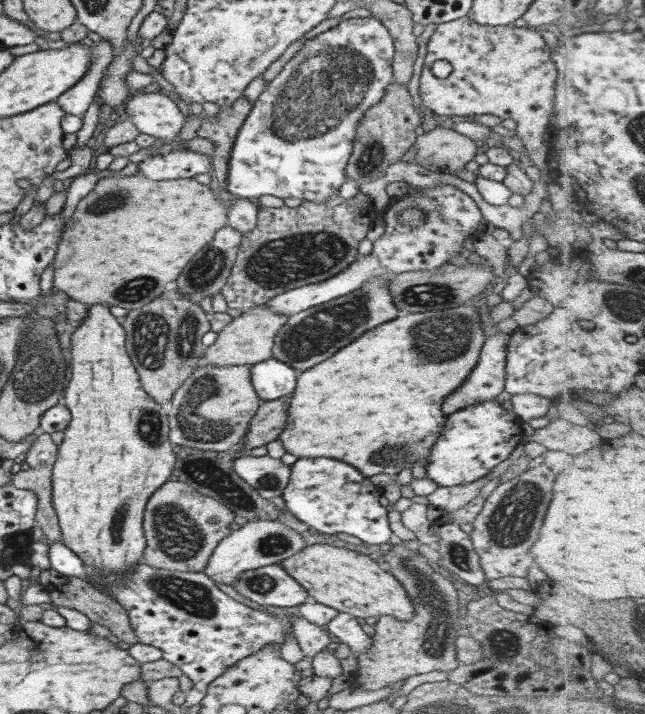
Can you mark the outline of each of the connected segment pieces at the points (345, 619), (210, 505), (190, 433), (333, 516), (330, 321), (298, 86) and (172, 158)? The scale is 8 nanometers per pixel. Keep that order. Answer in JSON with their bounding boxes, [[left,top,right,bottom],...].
[[325,613,371,660],[143,481,235,572],[167,364,263,452],[282,457,393,544],[272,275,401,372],[225,17,394,204],[138,149,212,180]]

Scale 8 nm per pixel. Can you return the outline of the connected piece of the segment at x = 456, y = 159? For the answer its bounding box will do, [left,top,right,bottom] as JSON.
[415,127,477,174]

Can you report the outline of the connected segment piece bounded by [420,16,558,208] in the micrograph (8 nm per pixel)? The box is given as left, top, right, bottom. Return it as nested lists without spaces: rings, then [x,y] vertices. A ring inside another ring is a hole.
[[[470,16],[450,22],[437,24],[436,30],[428,40],[424,69],[420,76],[420,99],[426,108],[439,116],[464,116],[492,114],[503,120],[510,118],[517,124],[515,133],[522,139],[526,154],[533,160],[533,173],[538,187],[544,190],[543,206],[557,205],[556,182],[550,177],[551,146],[548,142],[550,125],[553,123],[554,98],[556,98],[558,72],[551,60],[552,41],[548,31],[504,26],[486,26],[478,24]],[[438,60],[447,60],[452,73],[447,78],[436,78],[432,74],[432,65]]]

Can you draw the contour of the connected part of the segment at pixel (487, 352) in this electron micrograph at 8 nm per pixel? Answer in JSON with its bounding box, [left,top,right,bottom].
[444,331,511,414]

